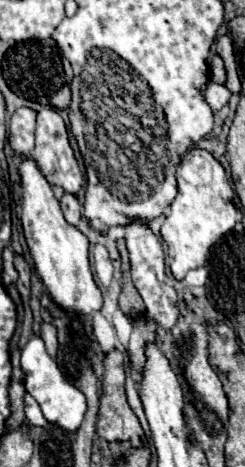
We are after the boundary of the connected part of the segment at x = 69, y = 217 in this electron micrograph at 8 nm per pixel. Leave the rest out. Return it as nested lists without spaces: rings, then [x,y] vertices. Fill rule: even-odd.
[[[64,194],[64,196],[60,198],[60,206],[62,206],[62,214],[64,214],[66,222],[68,222],[68,224],[72,224],[72,226],[78,226],[80,218],[82,218],[78,198],[76,198],[76,196],[72,196],[72,194]]]

